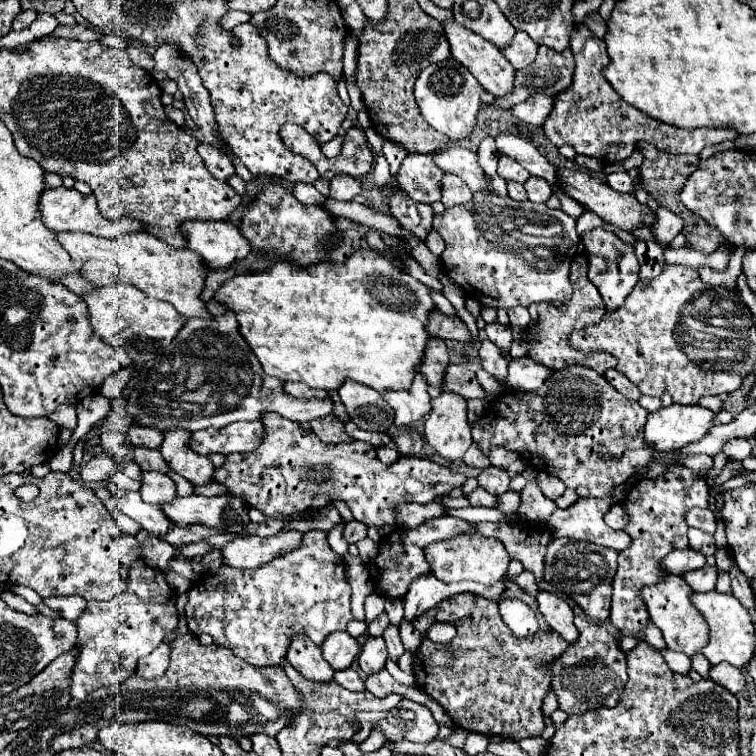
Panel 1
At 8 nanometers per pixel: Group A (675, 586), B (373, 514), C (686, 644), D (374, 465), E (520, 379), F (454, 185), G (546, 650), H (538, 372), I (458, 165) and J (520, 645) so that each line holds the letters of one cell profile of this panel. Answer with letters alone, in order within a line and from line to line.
A C
B D
E H
F
G J
I

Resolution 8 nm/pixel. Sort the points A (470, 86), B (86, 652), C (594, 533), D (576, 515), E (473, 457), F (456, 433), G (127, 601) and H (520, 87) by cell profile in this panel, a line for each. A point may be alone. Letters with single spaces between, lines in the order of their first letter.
A
B G
C D
E
F
H

